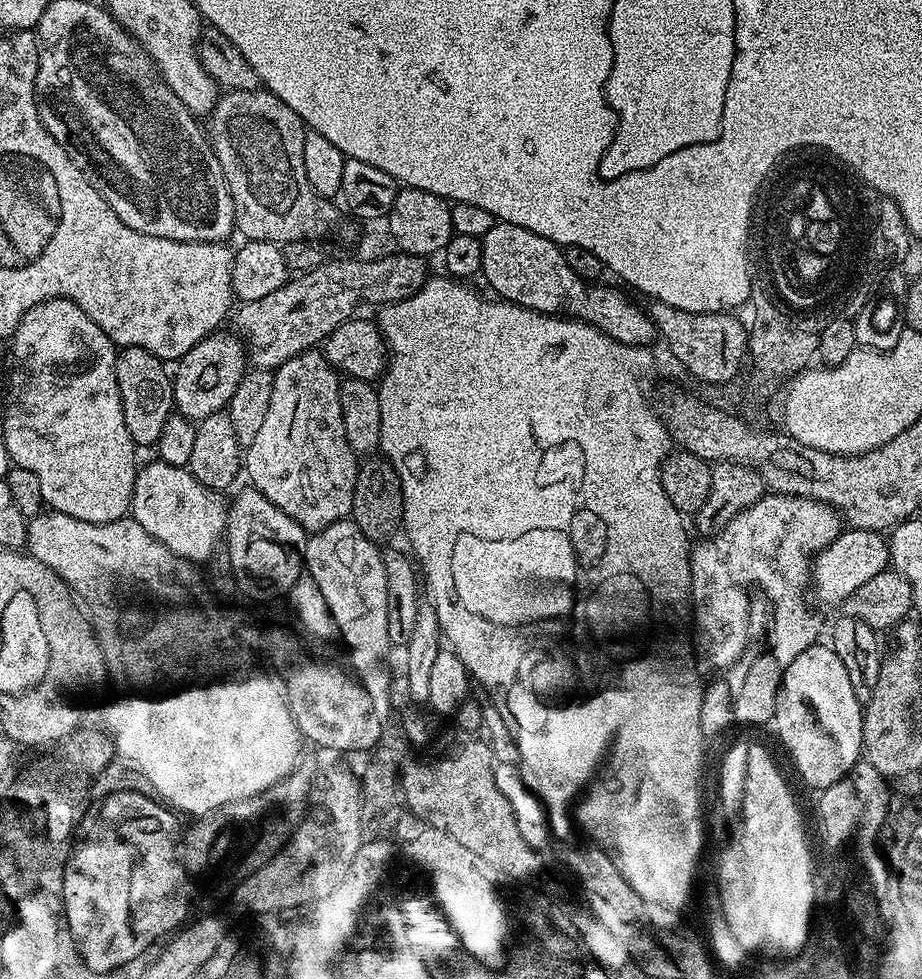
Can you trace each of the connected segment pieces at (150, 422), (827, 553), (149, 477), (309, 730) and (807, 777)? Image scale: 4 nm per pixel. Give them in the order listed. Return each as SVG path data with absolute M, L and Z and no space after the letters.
M120 348L116 353L116 381L122 398L122 414L126 418L126 430L130 430L130 438L137 446L155 446L162 434L162 426L166 426L169 416L173 415L172 376L166 369L165 361L160 360L150 350L141 348Z
M848 528L830 542L821 552L816 553L810 564L810 592L816 595L820 604L843 605L858 586L863 586L874 574L882 574L888 567L888 541L874 530Z
M152 458L134 478L130 516L142 530L146 530L146 534L162 542L166 550L178 554L183 560L201 562L215 554L228 531L229 501L220 496L223 495L217 489L202 486L187 468Z
M268 628L262 632L262 652L268 655L272 663L271 671L282 681L290 714L301 737L307 743L309 740L332 752L371 753L383 738L388 715L392 712L392 684L387 674L372 670L360 679L343 667L340 669L332 664L323 664L300 645L301 637L297 636L288 628Z
M817 642L802 650L784 675L780 684L780 693L776 695L776 714L774 725L782 743L788 747L792 760L796 763L796 772L815 790L823 790L838 782L855 766L862 756L864 747L864 713L860 699L854 694L854 686L850 686L850 678L846 674L846 666L842 666L842 658L834 654L827 643Z

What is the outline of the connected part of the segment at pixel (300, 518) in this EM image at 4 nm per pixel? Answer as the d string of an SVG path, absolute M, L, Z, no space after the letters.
M309 350L298 354L294 358L290 358L285 364L275 369L272 378L272 393L270 394L270 406L266 410L266 414L262 418L262 426L258 426L258 430L254 434L254 442L250 442L250 446L243 453L242 464L246 469L246 476L250 479L251 487L257 488L262 494L266 494L266 498L270 498L270 502L274 502L274 506L278 506L278 510L282 510L286 514L290 514L290 518L294 518L294 522L298 522L304 527L305 532L311 534L322 531L326 526L330 526L334 522L345 519L352 511L352 503L354 502L354 486L356 485L356 470L358 467L358 457L353 452L350 442L346 442L346 430L342 430L342 406L340 405L340 382L341 377L338 375L337 369L329 364L328 359L324 357L323 351Z

